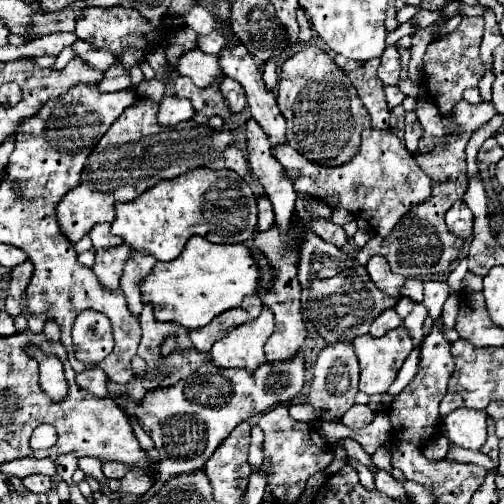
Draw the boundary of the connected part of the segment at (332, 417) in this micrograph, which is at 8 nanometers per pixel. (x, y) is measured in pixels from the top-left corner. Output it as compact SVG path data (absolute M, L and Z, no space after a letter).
M338 341L326 345L314 365L314 379L306 403L314 407L316 419L320 421L340 421L342 415L354 405L354 395L358 393L358 359L354 355L350 341Z

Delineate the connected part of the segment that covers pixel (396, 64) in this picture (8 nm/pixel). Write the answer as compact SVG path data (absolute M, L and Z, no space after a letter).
M394 45L386 47L384 55L380 57L378 77L384 85L398 85L400 83L400 55Z

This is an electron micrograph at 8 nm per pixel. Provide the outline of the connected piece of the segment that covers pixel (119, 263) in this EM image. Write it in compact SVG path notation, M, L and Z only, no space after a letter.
M126 243L118 245L118 247L96 251L96 263L94 263L92 271L96 273L96 277L104 289L108 289L108 291L120 289L122 269L124 269L126 261L130 259L130 255L132 255L132 249Z

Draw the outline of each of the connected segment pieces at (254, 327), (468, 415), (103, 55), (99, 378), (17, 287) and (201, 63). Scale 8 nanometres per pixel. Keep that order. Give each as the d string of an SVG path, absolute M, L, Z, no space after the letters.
M262 307L262 315L240 327L234 327L224 339L212 345L214 363L222 369L256 371L256 367L266 363L262 347L272 331L274 315L268 311L268 307Z
M460 407L442 419L442 435L464 449L480 449L486 441L486 411Z
M80 39L72 45L72 49L74 49L76 57L84 59L84 63L88 63L92 69L102 71L102 73L108 71L108 67L116 61L110 51L106 51L106 49L96 49L96 47L92 47L90 43L84 43L84 41L80 41Z
M98 367L78 373L78 375L76 375L76 383L78 383L78 387L82 387L82 389L88 391L88 393L92 393L94 397L104 399L104 397L108 395L108 391L106 391L106 383L108 383L108 381L106 381L106 375L104 375L104 371L100 371Z
M30 261L16 265L10 271L10 291L26 291L26 287L32 279L32 271L34 271L34 265Z
M192 49L180 57L178 73L188 75L196 87L210 87L212 83L224 79L224 71L218 63L218 57L206 55L200 49Z

